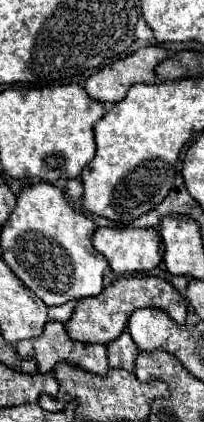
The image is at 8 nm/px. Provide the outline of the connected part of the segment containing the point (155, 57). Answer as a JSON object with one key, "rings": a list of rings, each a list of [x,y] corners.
{"rings":[[[159,46],[139,48],[131,56],[123,60],[115,60],[101,68],[85,82],[85,90],[89,98],[115,104],[125,98],[127,90],[133,84],[153,84],[155,82],[155,66],[167,58],[167,52]]]}

